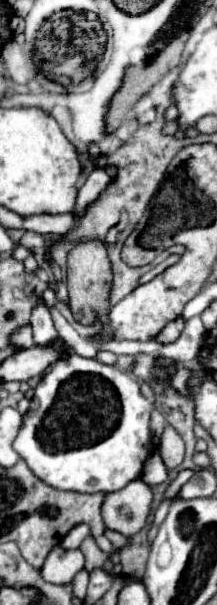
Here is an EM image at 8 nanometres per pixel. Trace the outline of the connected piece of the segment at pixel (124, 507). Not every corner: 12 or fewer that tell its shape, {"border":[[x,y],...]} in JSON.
{"border":[[130,481],[106,495],[108,529],[132,537],[146,525],[152,489]]}

